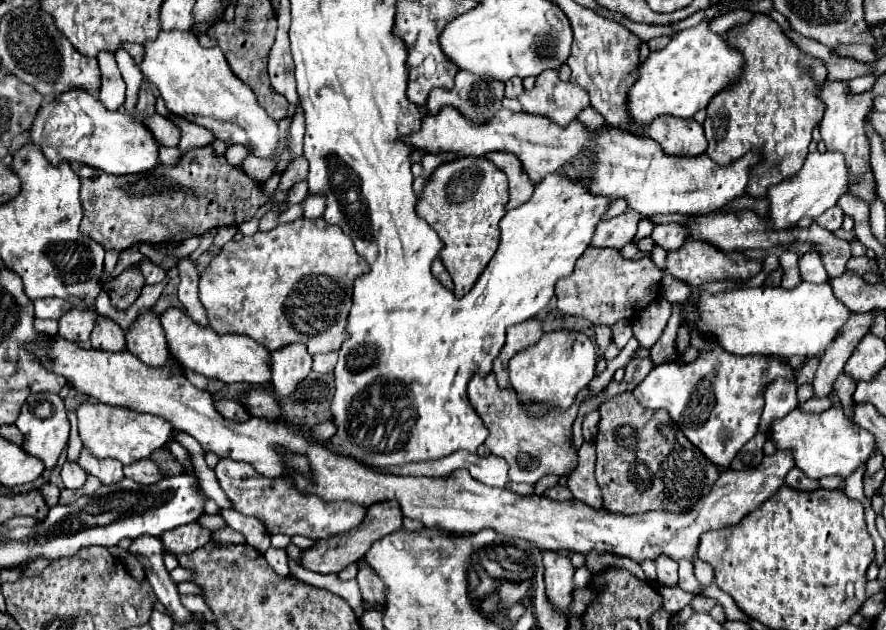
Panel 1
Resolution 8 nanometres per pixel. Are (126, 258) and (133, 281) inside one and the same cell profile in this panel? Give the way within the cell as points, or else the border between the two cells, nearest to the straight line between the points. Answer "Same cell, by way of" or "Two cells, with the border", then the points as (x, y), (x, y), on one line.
Two cells, with the border (115, 279), (119, 275), (121, 275), (121, 273), (123, 273), (125, 269), (134, 267)

